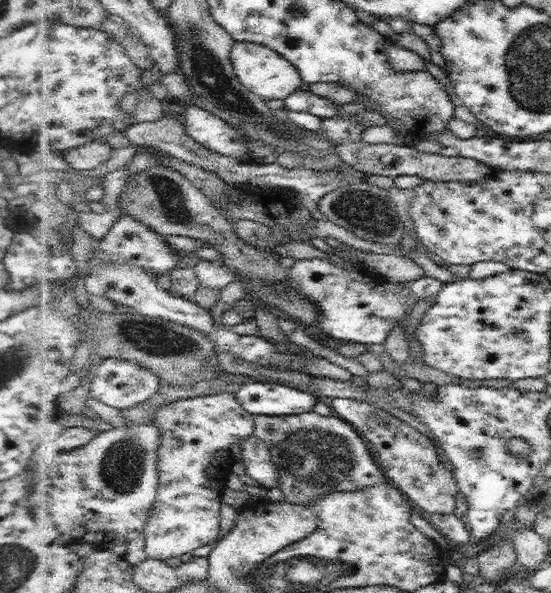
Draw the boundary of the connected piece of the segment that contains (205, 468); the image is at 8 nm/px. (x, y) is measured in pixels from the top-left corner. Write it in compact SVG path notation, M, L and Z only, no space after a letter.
M237 393L196 396L164 404L155 411L162 427L161 486L157 505L147 526L146 552L149 558L168 560L194 552L220 538L222 534L222 494L228 487L236 460L232 454L234 443L244 445L257 435L257 419L238 398Z

